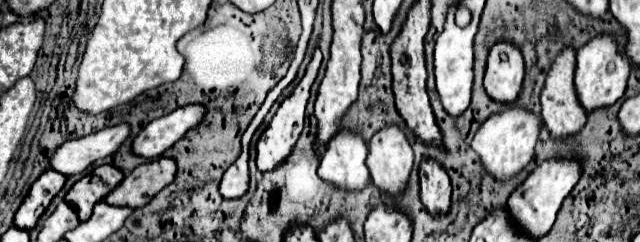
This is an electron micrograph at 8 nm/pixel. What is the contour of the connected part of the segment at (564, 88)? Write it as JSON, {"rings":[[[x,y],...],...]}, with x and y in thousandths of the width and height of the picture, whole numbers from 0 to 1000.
{"rings":[[[881,194],[869,244],[863,252],[863,277],[856,293],[850,368],[844,384],[844,426],[847,426],[847,492],[850,517],[859,533],[866,574],[897,558],[913,508],[916,508],[916,459],[909,426],[903,417],[900,360],[897,360],[897,285],[900,285],[900,211],[894,194]]]}

